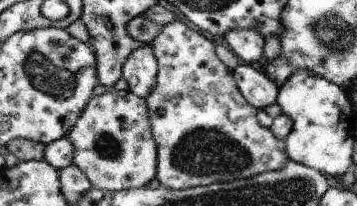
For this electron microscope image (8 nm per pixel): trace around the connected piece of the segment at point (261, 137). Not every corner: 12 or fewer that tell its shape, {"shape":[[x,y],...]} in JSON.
{"shape":[[181,21],[150,44],[157,179],[186,190],[275,171],[211,38]]}

